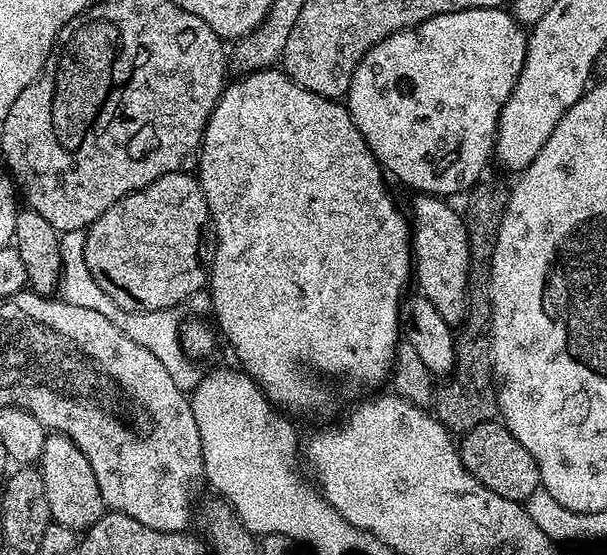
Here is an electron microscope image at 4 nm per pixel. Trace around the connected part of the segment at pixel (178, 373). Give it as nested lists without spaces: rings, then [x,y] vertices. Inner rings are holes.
[[[85,272],[63,273],[60,283],[60,298],[61,301],[68,304],[76,304],[76,308],[92,308],[92,312],[100,312],[100,316],[112,320],[112,324],[116,324],[116,328],[120,328],[120,332],[124,332],[124,336],[128,336],[128,340],[136,340],[136,344],[140,344],[140,348],[148,348],[148,352],[152,352],[152,356],[156,356],[156,360],[160,360],[160,364],[164,364],[164,369],[168,371],[168,376],[172,376],[176,388],[191,392],[200,384],[204,370],[198,367],[201,365],[191,358],[186,353],[186,349],[182,347],[184,317],[182,318],[181,309],[128,312],[124,308],[120,308],[120,304],[116,304],[116,300],[112,300],[112,296],[108,296],[108,292],[104,292],[104,288],[100,288],[100,284],[96,284],[96,280],[92,280],[92,276]]]

